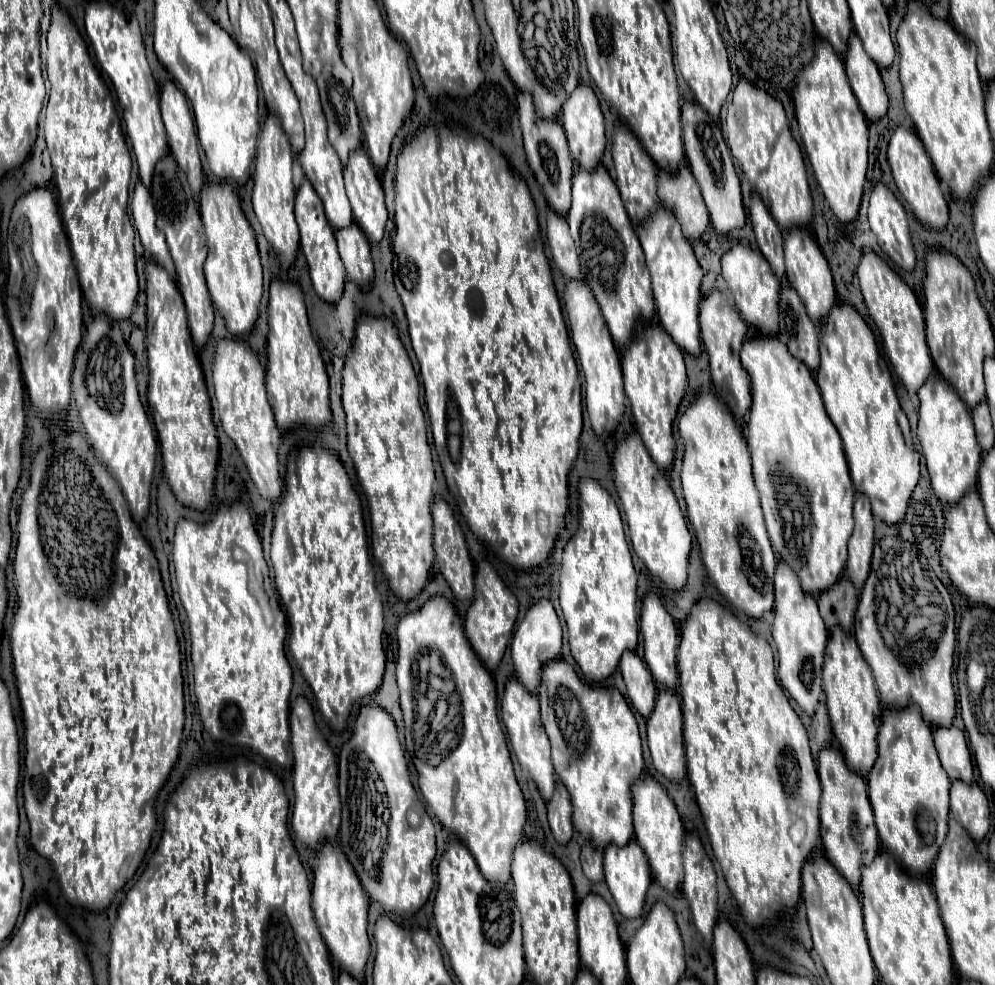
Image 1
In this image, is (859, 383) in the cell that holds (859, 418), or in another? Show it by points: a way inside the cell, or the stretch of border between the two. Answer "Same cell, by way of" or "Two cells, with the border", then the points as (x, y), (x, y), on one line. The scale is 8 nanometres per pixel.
Same cell, by way of (853, 394)

